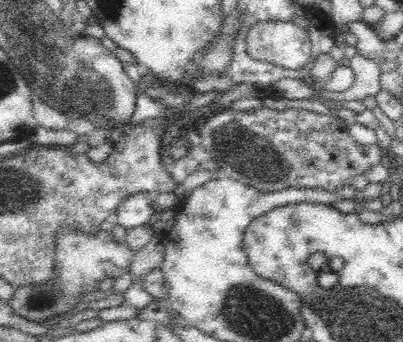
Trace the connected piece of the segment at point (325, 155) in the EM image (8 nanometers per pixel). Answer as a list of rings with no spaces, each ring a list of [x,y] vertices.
[[[227,107],[202,119],[198,130],[201,146],[210,153],[222,176],[262,192],[296,186],[335,193],[338,187],[351,185],[352,176],[363,175],[369,167],[381,163],[384,153],[378,145],[354,142],[338,118],[300,108],[279,111],[258,107],[241,112]]]

